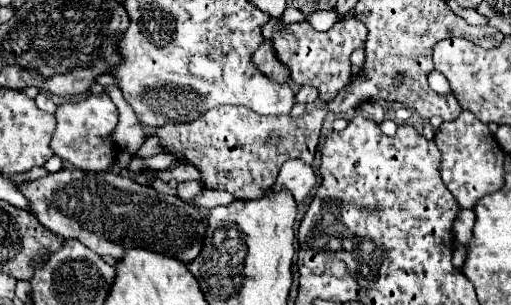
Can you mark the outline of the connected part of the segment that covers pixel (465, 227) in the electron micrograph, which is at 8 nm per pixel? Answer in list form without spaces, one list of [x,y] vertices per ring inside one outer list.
[[[463,209],[459,213],[459,217],[455,219],[455,237],[461,245],[469,245],[471,241],[471,231],[473,231],[473,225],[475,225],[475,213],[471,209]]]

